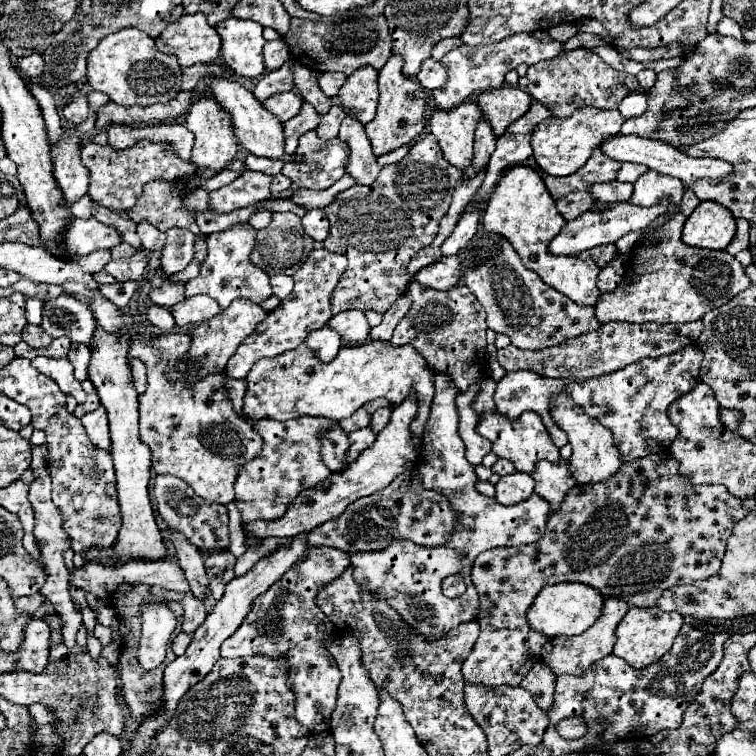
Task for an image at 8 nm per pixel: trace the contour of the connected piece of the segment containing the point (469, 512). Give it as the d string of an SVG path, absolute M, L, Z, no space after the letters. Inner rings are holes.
M442 371L434 375L434 399L430 405L430 417L422 435L422 449L418 461L418 473L422 487L440 491L448 497L456 515L460 515L452 535L440 547L424 547L414 545L410 541L392 541L382 551L358 553L352 555L354 579L368 591L380 593L386 601L396 607L402 619L414 627L414 631L422 633L428 641L446 635L452 627L462 621L474 621L480 609L478 591L470 579L470 571L474 559L494 547L516 547L524 543L534 543L544 535L544 527L550 515L550 509L538 495L530 495L530 499L516 505L500 505L496 499L484 497L476 491L478 477L470 463L464 457L464 441L458 435L458 409L456 409L458 387L454 379ZM466 553L466 555L464 555ZM464 555L464 557L462 557ZM460 573L466 579L466 593L458 599L448 599L442 595L442 581L446 575Z

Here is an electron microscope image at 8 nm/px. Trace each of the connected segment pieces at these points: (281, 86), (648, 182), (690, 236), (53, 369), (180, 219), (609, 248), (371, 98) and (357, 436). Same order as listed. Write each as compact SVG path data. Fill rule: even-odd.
M290 59L286 65L282 65L280 69L276 71L270 71L266 73L260 83L256 85L256 89L252 91L256 99L260 99L260 103L264 103L268 97L272 95L278 95L278 93L286 93L286 91L292 91L294 89L294 77L292 77L292 71L290 67L294 65L294 61Z
M646 171L636 183L634 183L634 195L632 201L634 205L640 207L652 207L658 203L658 199L670 197L672 207L678 207L682 199L682 183L670 175L662 175L658 171Z
M704 201L686 219L682 241L690 247L724 251L736 233L736 221L720 203Z
M36 357L32 361L32 365L48 375L50 379L54 379L58 383L58 387L62 389L62 393L66 395L74 395L78 399L78 403L82 403L82 399L86 399L84 389L80 387L80 381L74 377L74 367L68 359L50 359L50 357Z
M154 179L146 183L138 203L132 209L126 209L126 213L134 223L146 219L160 231L168 231L170 227L188 229L196 221L182 201L184 195L176 193L176 181Z
M612 243L612 245L602 245L602 247L594 247L594 249L590 249L590 251L582 251L582 253L578 253L578 259L594 259L594 263L600 267L600 269L604 269L612 259L616 259L618 257L618 249L616 249L616 245Z
M360 67L346 79L338 97L346 113L350 113L362 125L370 123L376 117L378 71L372 67Z
M366 427L366 429L358 429L354 433L350 433L350 453L348 453L348 463L352 463L364 449L368 449L372 443L376 441L376 433Z

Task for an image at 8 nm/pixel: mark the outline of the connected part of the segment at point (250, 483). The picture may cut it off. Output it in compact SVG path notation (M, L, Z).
M260 419L254 423L256 433L262 437L264 445L256 459L246 463L240 469L236 479L236 507L240 509L242 523L252 523L254 519L276 519L286 513L286 507L292 499L300 495L306 487L320 483L330 475L330 469L320 459L320 443L318 433L322 427L330 427L334 421L330 419L290 419L290 421L274 421Z

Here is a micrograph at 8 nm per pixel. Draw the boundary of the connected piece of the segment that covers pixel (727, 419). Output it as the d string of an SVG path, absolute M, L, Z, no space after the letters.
M722 409L722 411L720 411L720 421L724 423L726 429L730 429L730 431L734 431L734 433L736 433L738 419L740 419L740 417L742 417L742 415L738 415L738 411L730 411L730 409Z

